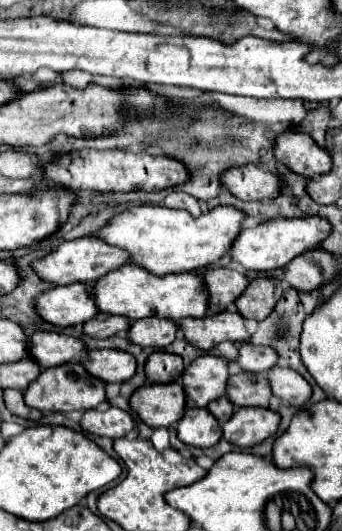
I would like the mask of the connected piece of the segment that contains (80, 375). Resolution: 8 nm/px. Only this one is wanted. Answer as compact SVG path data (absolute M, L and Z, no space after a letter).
M66 363L52 369L44 369L40 377L32 381L24 391L24 401L28 407L40 409L40 411L70 413L76 409L96 409L100 403L106 401L106 383L90 377L80 363Z

